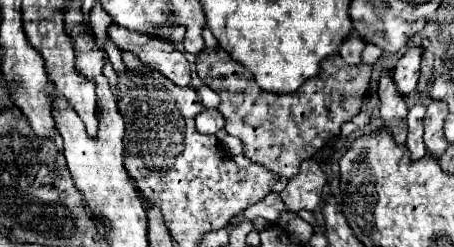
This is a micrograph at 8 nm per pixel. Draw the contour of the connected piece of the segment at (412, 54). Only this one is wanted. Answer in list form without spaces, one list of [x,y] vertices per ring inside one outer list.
[[[411,47],[411,49],[407,49],[407,53],[395,65],[393,81],[395,81],[395,87],[399,89],[399,93],[403,97],[409,95],[411,91],[415,91],[415,87],[417,87],[421,53],[423,53],[423,47]]]

